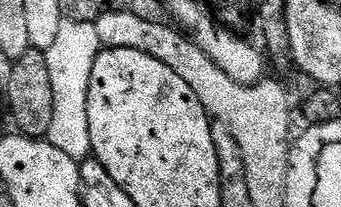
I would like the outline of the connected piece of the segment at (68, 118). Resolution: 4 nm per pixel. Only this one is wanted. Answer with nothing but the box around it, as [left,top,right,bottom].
[45,19,98,161]

